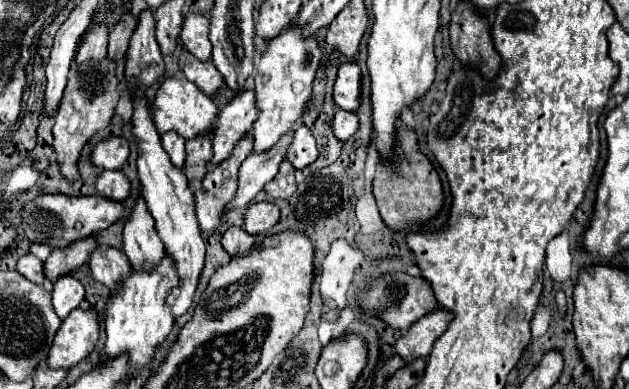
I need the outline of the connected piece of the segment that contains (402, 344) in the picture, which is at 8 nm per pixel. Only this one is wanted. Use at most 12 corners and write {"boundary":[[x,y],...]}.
{"boundary":[[452,313],[420,317],[394,343],[406,361],[424,359],[446,331]]}

